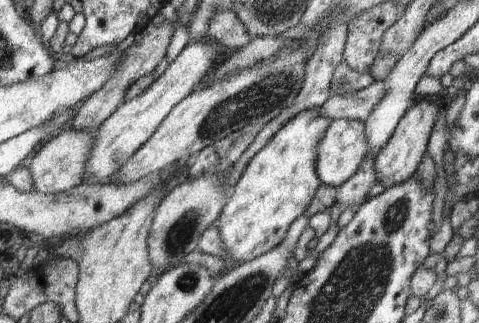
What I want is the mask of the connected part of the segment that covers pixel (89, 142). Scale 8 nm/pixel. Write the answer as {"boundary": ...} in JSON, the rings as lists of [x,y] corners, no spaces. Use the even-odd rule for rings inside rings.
{"boundary":[[[67,126],[42,144],[43,146],[31,158],[31,164],[28,167],[35,191],[46,195],[59,194],[83,184],[87,158],[91,156],[95,136],[97,136],[95,130],[85,132],[85,130],[73,130],[72,127]]]}

